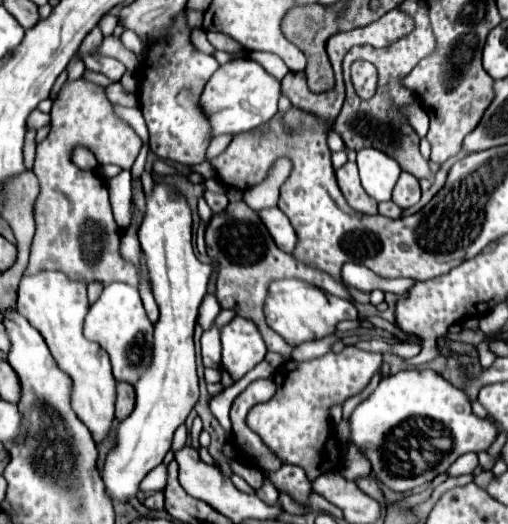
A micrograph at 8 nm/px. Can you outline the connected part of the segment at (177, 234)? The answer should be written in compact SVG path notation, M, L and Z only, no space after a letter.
M154 184L152 194L146 196L146 218L138 230L140 246L148 256L148 272L154 288L154 298L160 308L160 320L154 328L154 358L152 366L142 374L142 378L136 382L136 408L134 412L120 422L118 426L118 444L108 454L102 480L106 484L106 492L110 498L126 502L128 496L138 494L138 486L142 478L154 470L158 464L162 464L166 452L172 446L174 432L180 424L186 422L188 414L192 412L194 404L198 402L198 376L196 376L196 364L194 364L194 326L198 316L198 306L206 294L206 284L212 274L212 266L202 264L192 250L192 214L182 194L178 194L168 184Z

